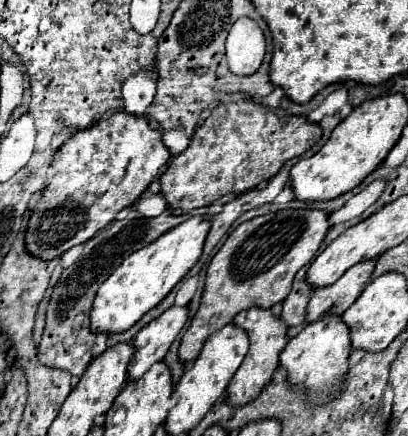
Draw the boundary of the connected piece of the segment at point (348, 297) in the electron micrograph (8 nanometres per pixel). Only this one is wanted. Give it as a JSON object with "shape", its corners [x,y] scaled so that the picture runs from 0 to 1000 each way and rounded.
{"shape":[[[917,594],[877,603],[848,622],[824,649],[770,663],[760,690],[755,690],[755,713],[750,713],[750,741],[765,741],[784,732],[799,718],[814,722],[838,722],[887,672],[897,649],[907,644],[907,626],[917,622]]]}

